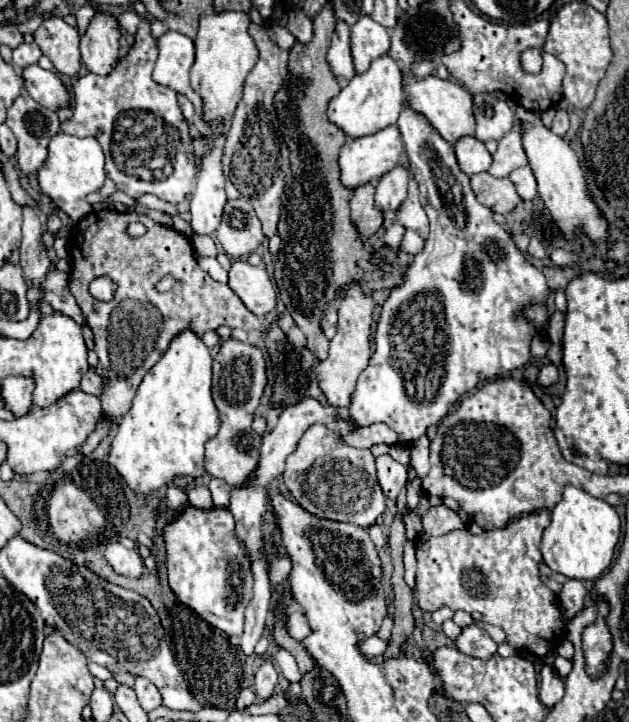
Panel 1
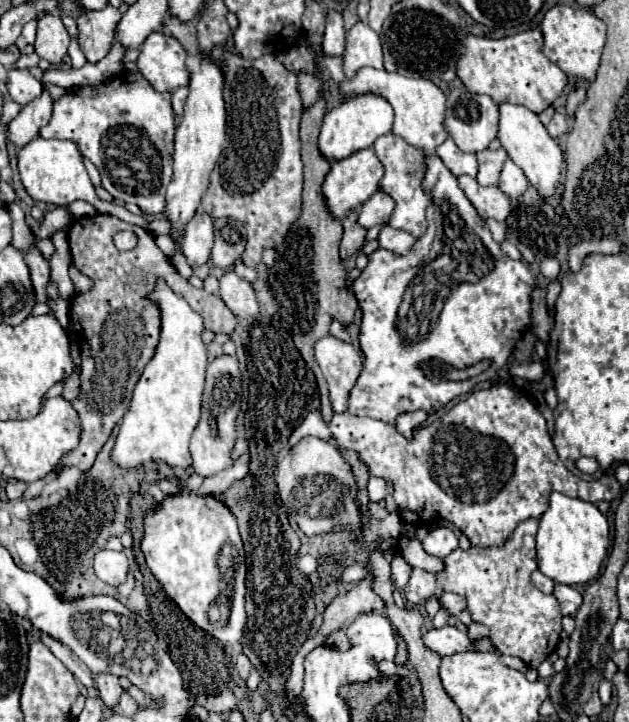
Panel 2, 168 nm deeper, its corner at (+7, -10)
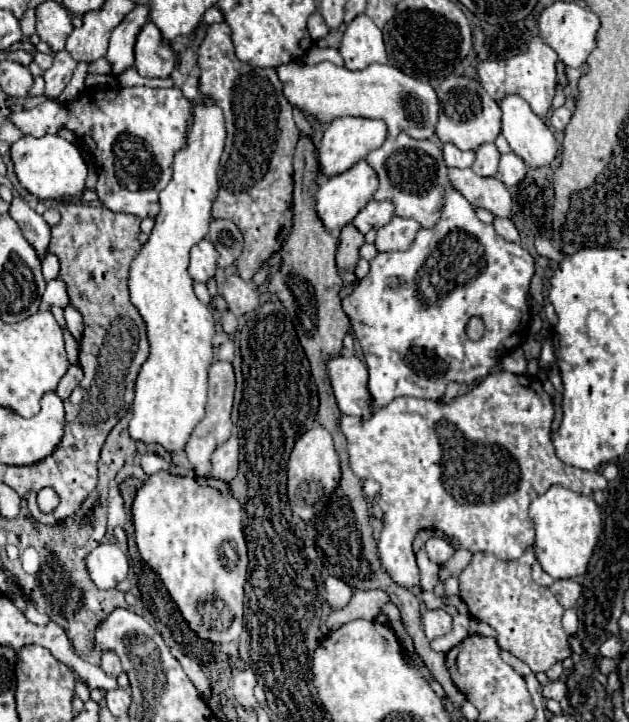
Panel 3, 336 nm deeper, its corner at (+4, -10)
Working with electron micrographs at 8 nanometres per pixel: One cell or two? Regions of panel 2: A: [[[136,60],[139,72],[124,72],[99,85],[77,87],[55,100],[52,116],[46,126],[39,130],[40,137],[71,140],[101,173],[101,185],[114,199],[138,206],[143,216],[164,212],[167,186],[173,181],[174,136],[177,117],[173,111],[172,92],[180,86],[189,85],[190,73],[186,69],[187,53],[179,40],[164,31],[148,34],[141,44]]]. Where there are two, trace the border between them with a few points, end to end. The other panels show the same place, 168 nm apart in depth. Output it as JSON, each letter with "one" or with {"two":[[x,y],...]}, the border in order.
{"A":{"two":[[139,71],[158,91],[165,90],[171,93]]}}

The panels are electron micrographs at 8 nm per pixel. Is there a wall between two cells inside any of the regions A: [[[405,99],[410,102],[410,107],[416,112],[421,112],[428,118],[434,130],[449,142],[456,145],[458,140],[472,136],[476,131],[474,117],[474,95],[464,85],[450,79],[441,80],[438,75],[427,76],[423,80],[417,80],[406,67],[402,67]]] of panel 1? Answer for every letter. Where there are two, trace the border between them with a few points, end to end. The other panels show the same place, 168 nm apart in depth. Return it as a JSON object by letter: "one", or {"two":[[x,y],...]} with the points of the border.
{"A":"one"}

